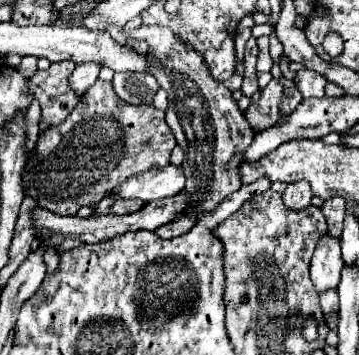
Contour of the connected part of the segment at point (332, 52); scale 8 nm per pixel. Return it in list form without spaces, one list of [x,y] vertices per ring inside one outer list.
[[[329,33],[323,41],[324,50],[331,56],[336,57],[342,53],[343,41],[338,33]]]

